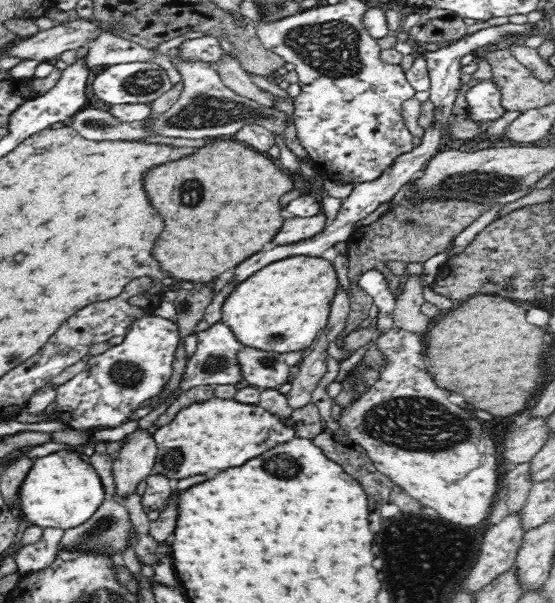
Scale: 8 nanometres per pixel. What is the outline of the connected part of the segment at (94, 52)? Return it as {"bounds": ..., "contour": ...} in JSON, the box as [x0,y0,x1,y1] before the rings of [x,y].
{"bounds":[85,28,182,85],"contour":[[[106,28],[101,29],[100,35],[89,44],[85,58],[90,67],[96,67],[97,65],[111,66],[140,61],[154,62],[166,70],[172,85],[182,80],[181,74],[175,68],[168,55],[158,54],[154,50],[138,45],[138,43],[114,36]]]}

